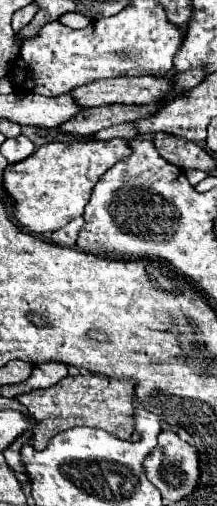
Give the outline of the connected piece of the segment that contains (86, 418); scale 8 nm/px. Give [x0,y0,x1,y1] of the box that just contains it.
[18,372,140,450]

